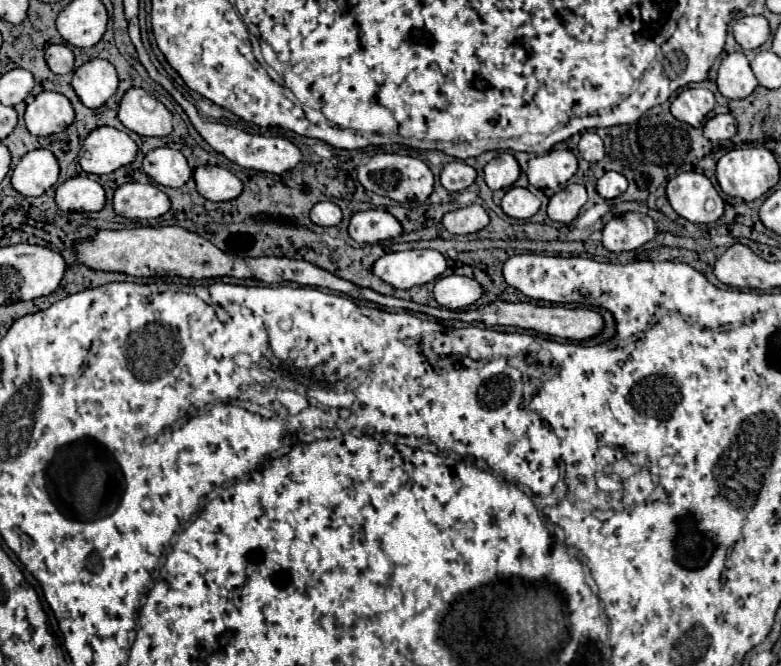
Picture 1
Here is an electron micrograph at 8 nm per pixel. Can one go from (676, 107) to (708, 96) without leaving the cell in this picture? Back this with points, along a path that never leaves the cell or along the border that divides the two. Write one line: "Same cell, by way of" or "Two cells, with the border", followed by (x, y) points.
Same cell, by way of (688, 114), (701, 96)

